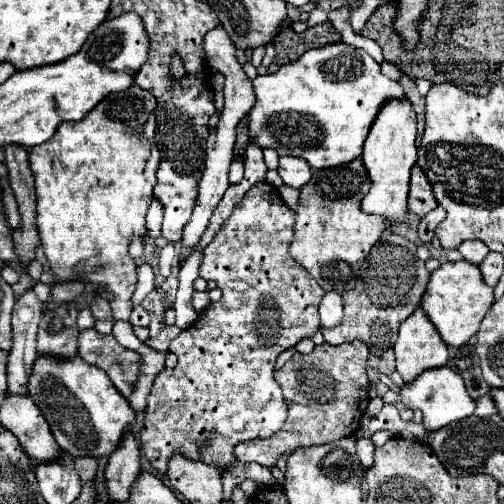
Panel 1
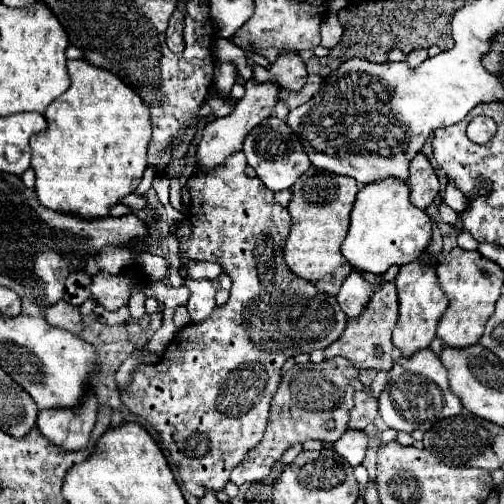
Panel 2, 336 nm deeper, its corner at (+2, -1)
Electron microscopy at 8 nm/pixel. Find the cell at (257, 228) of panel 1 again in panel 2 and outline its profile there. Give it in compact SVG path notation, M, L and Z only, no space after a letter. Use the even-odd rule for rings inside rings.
M240 151L218 167L196 171L190 177L188 191L192 205L188 221L192 233L188 241L180 241L180 275L188 279L188 261L218 261L232 279L228 303L216 307L202 323L190 323L178 329L160 361L156 365L136 367L130 383L120 391L124 405L160 433L184 487L198 499L204 497L206 491L222 491L230 479L230 471L260 443L272 395L280 383L280 369L286 359L300 353L312 353L314 349L324 351L342 335L348 323L336 297L318 291L312 283L288 269L282 247L292 225L290 213L274 201L274 193L268 191L260 179L250 179L244 169L246 159Z

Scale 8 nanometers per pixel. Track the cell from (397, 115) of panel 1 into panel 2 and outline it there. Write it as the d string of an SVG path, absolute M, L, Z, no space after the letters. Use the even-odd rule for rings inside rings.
M384 179L360 189L350 231L342 243L342 255L354 271L382 275L392 265L406 265L416 259L432 239L432 221L426 211L410 203L410 189L398 179Z

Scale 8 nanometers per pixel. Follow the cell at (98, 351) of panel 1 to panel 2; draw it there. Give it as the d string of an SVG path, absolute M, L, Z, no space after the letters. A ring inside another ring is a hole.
M60 299L60 303L54 303L52 307L46 309L46 321L54 327L66 329L74 335L78 335L82 331L82 321L80 321L80 309L66 303L64 299Z

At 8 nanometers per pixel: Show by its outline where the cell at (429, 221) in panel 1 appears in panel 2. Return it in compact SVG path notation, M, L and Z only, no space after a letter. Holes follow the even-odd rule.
M448 183L448 185L446 185L444 203L446 203L448 207L452 207L456 213L462 213L462 211L468 209L468 199L464 199L464 193L460 193L460 189L456 187L456 183Z

